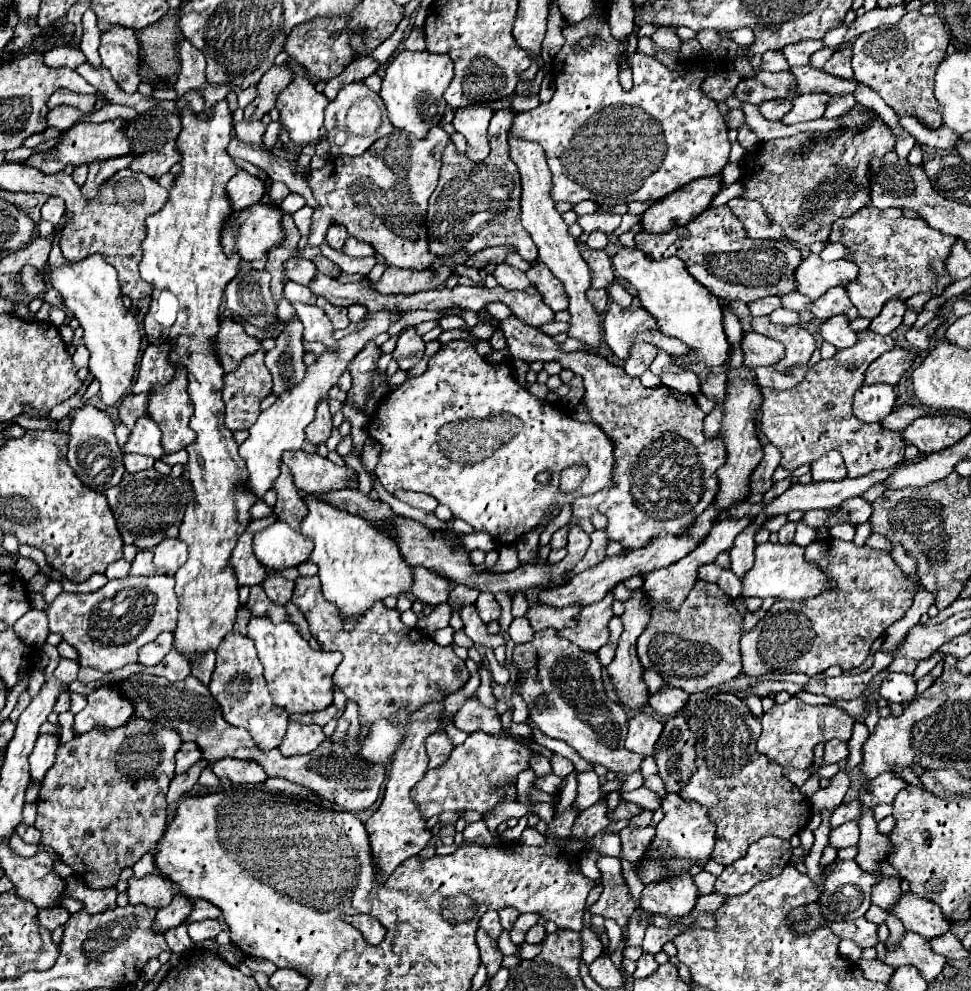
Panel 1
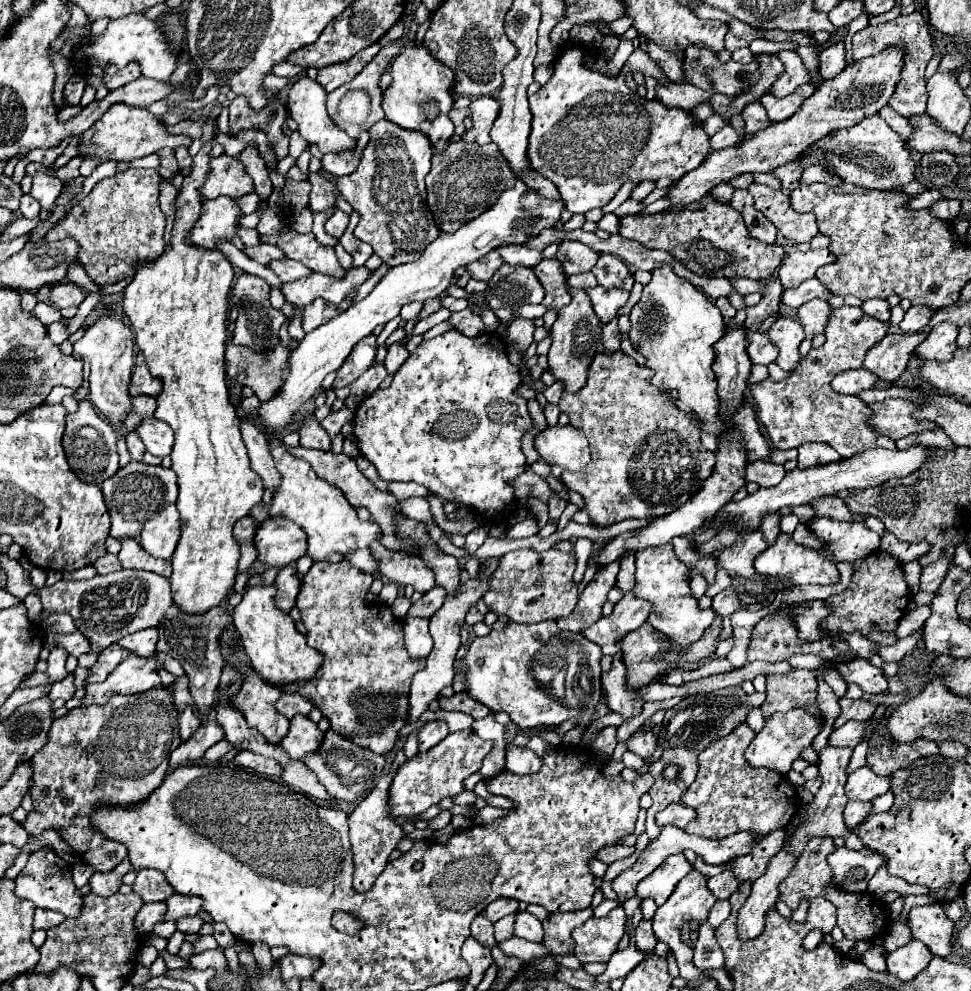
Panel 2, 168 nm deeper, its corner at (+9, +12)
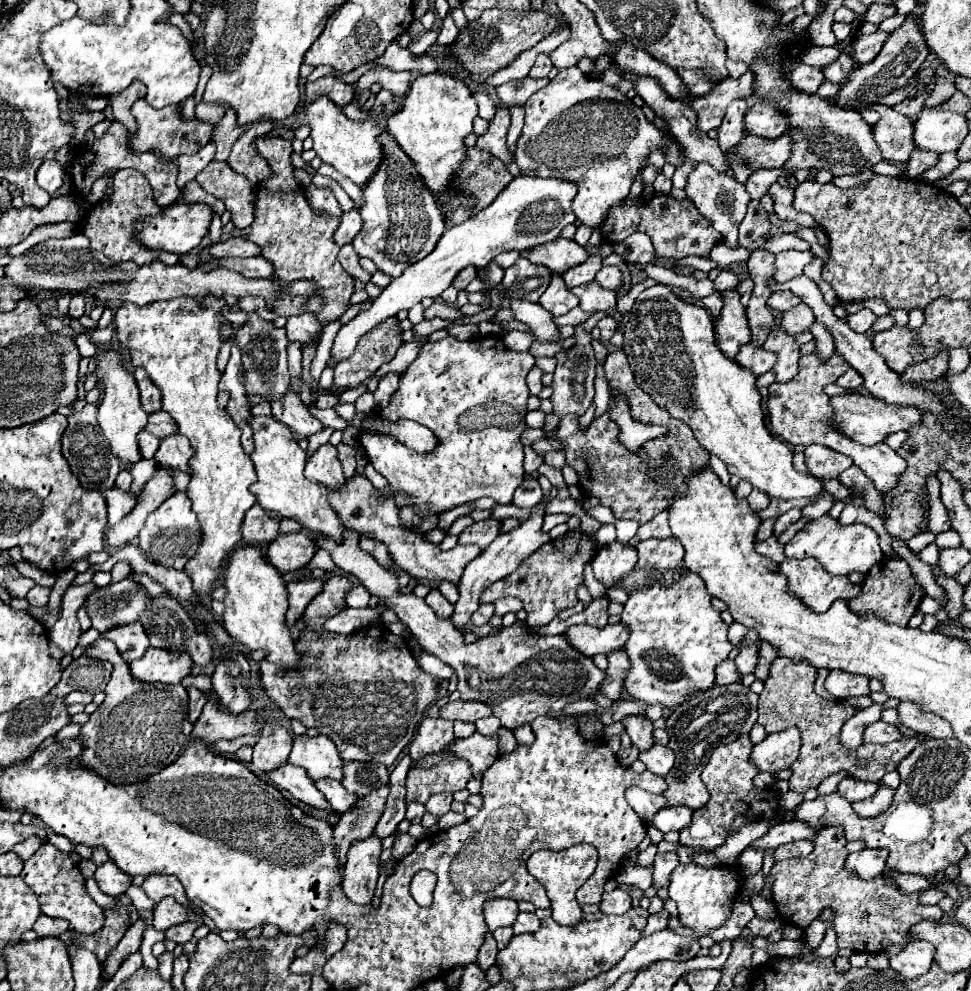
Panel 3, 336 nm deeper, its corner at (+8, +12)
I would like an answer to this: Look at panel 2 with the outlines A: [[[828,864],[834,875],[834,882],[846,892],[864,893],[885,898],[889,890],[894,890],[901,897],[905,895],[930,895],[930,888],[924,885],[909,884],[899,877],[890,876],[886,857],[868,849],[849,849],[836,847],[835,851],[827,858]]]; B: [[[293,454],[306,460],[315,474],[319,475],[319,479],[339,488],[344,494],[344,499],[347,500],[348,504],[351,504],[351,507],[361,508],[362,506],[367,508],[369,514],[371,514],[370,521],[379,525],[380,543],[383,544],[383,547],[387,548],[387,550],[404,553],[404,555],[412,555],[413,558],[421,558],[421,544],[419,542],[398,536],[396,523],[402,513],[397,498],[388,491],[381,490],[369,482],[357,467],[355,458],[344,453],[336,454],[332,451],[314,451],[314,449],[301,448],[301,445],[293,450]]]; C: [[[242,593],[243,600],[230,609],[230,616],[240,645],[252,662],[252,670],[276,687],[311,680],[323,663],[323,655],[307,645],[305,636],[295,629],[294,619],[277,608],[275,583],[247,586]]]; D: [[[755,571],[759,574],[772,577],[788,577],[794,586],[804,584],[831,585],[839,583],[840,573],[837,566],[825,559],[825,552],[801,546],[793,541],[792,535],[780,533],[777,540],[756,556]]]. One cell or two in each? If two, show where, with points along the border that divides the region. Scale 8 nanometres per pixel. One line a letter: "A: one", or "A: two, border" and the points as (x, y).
A: two, border (886, 862), (870, 878), (866, 891)
B: one
C: one
D: one

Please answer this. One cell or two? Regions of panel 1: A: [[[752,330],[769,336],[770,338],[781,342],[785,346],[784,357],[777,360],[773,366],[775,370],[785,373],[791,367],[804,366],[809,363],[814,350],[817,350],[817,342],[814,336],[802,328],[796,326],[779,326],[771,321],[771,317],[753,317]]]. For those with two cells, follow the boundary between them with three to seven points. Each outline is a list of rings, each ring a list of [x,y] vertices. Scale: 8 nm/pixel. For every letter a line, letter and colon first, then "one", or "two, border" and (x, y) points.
A: one

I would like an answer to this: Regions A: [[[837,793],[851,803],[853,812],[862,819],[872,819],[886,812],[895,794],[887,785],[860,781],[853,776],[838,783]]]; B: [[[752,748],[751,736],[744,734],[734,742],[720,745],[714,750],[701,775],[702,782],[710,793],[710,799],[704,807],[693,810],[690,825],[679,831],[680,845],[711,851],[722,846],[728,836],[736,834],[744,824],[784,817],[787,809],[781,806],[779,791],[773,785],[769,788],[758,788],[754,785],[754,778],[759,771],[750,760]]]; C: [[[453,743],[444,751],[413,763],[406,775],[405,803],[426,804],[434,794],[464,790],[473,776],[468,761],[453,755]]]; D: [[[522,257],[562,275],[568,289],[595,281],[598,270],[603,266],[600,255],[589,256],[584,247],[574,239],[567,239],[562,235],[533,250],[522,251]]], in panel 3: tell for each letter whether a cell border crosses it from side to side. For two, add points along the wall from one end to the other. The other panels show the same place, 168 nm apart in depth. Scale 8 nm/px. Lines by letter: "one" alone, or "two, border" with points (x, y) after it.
A: two, border (879, 783), (871, 796), (851, 803)
B: one
C: one
D: two, border (589, 256), (581, 263), (568, 268), (561, 274)

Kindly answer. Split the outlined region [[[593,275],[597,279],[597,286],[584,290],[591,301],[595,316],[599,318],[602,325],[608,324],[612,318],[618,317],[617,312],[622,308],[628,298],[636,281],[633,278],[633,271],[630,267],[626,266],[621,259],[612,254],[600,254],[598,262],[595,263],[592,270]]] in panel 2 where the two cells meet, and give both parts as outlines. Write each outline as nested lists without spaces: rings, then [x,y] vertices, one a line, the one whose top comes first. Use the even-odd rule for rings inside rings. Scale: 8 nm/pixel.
[[[600,254],[590,272],[595,275],[598,285],[608,289],[621,288],[630,292],[636,283],[632,269],[612,254]]]
[[[601,285],[584,291],[589,296],[595,316],[599,318],[602,325],[608,324],[612,318],[618,317],[618,310],[626,304],[630,297],[630,292],[627,290],[621,288],[608,289]]]

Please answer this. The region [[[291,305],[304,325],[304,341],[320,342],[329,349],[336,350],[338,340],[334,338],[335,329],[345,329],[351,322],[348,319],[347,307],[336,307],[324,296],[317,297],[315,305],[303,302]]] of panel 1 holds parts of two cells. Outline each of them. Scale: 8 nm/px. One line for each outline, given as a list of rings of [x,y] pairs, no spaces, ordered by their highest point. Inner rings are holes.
[[[324,296],[317,297],[315,306],[318,306],[326,313],[336,330],[345,329],[351,322],[348,319],[347,307],[336,307],[331,302],[328,302]]]
[[[295,302],[291,304],[304,325],[303,339],[306,342],[320,342],[329,349],[336,350],[338,340],[334,338],[333,324],[318,306]]]

